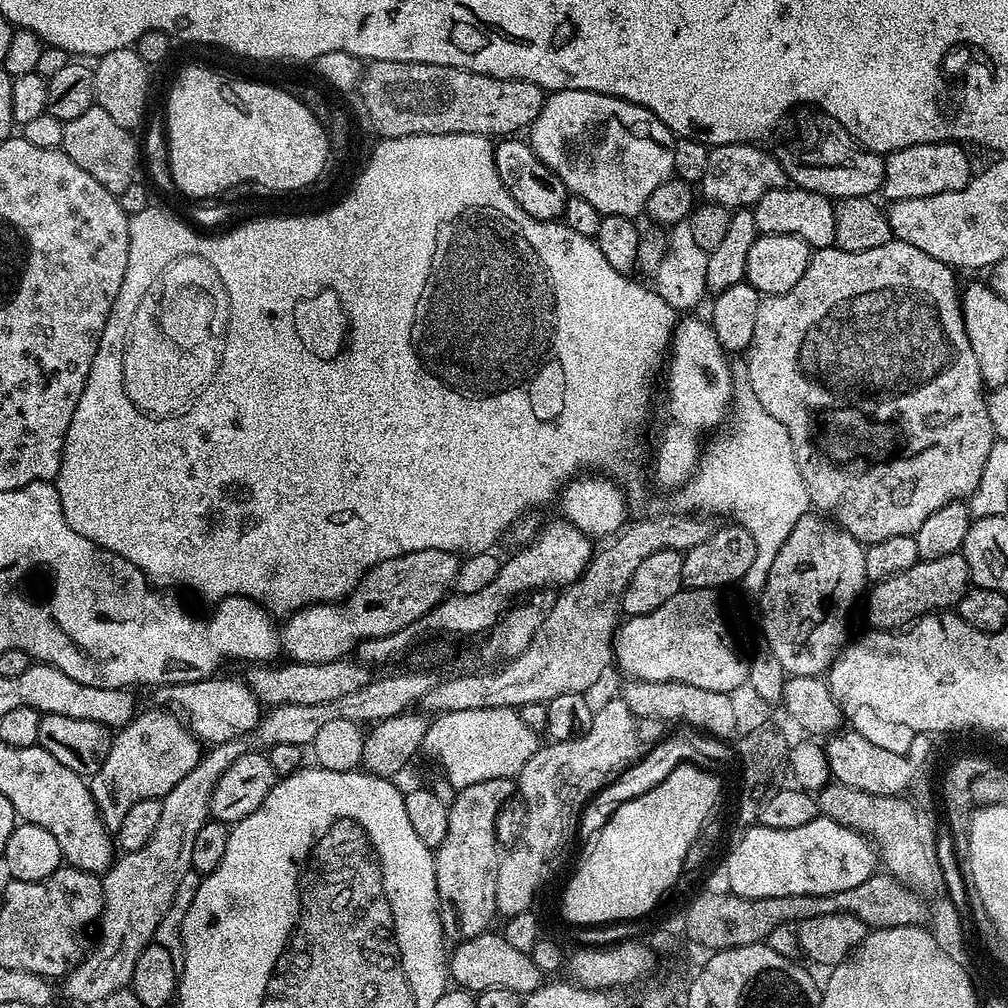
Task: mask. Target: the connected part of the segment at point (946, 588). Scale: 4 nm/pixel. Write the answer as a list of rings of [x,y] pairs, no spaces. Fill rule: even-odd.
[[[960,552],[933,560],[918,559],[914,566],[875,581],[872,589],[867,589],[867,627],[872,630],[900,630],[930,612],[951,609],[969,587],[968,579],[968,563]]]

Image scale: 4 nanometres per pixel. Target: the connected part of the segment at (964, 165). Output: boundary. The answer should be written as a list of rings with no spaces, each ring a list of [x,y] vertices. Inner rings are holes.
[[[941,142],[939,144],[915,144],[914,146],[906,146],[899,148],[897,152],[889,152],[884,156],[884,186],[882,189],[882,196],[885,196],[885,201],[891,202],[893,200],[901,200],[902,198],[930,198],[934,194],[946,194],[954,190],[962,190],[972,180],[974,169],[972,164],[968,161],[968,156],[963,152],[965,149],[956,142]]]

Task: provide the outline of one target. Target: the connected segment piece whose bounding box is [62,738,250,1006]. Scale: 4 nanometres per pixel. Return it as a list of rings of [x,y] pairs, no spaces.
[[[241,738],[209,747],[207,749],[209,752],[205,751],[201,755],[198,766],[194,766],[194,770],[190,770],[190,774],[186,774],[186,778],[182,778],[182,782],[178,782],[178,786],[174,786],[174,790],[170,790],[160,800],[162,814],[158,818],[158,826],[154,826],[154,834],[150,834],[150,842],[146,842],[146,846],[133,852],[117,855],[112,867],[103,873],[104,908],[100,911],[99,923],[104,924],[104,937],[97,942],[96,949],[81,964],[79,961],[63,977],[64,992],[70,999],[96,1006],[106,998],[106,994],[114,994],[114,990],[122,990],[131,985],[134,962],[138,962],[138,954],[142,954],[142,950],[153,943],[158,922],[162,922],[166,910],[170,910],[170,902],[174,902],[174,890],[178,890],[182,874],[186,874],[192,868],[191,855],[194,841],[197,840],[199,830],[210,819],[214,786],[235,760],[242,753],[249,751],[248,742],[247,739]]]

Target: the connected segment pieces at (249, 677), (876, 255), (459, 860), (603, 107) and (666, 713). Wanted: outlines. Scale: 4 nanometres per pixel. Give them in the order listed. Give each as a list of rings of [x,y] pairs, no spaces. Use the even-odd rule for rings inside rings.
[[[352,658],[326,662],[325,664],[297,664],[284,662],[279,668],[276,662],[256,662],[248,673],[242,676],[248,689],[264,706],[278,704],[325,704],[334,702],[334,698],[346,698],[346,694],[354,694],[354,690],[362,690],[370,679],[369,669]]]
[[[895,238],[888,240],[882,246],[874,246],[874,250],[862,250],[861,252],[843,252],[835,246],[831,248],[817,248],[809,255],[808,265],[790,290],[781,296],[764,296],[758,306],[758,319],[754,325],[754,338],[746,349],[748,356],[748,384],[752,387],[755,403],[761,404],[770,415],[778,418],[782,426],[790,434],[790,442],[794,450],[796,465],[804,479],[804,492],[817,504],[821,513],[827,514],[839,527],[848,532],[861,545],[867,546],[874,542],[882,542],[886,538],[895,536],[910,536],[930,518],[934,510],[953,502],[963,501],[975,491],[982,477],[983,466],[990,455],[993,441],[997,439],[996,432],[992,428],[990,414],[987,412],[986,389],[983,380],[980,379],[978,362],[974,362],[974,350],[970,350],[970,342],[966,338],[964,329],[964,315],[960,309],[961,289],[956,289],[957,273],[948,265],[938,262],[938,258],[930,258],[918,246],[910,246],[906,242]],[[892,412],[908,412],[904,420],[914,420],[916,428],[918,424],[928,422],[928,456],[922,456],[924,466],[930,466],[932,470],[880,470],[880,464],[862,464],[862,444],[854,444],[853,429],[838,431],[837,435],[825,438],[822,434],[822,422],[830,414],[835,414],[853,420],[854,418],[866,418],[873,416],[879,420],[888,420]]]
[[[511,779],[490,780],[478,782],[459,789],[448,806],[448,825],[446,836],[434,849],[436,861],[436,900],[440,903],[440,921],[445,937],[449,941],[459,942],[469,940],[475,936],[489,931],[488,924],[494,917],[496,897],[496,865],[498,851],[496,852],[496,815],[500,812],[500,799],[503,796],[513,795],[514,784]]]
[[[577,88],[549,91],[536,120],[530,125],[530,143],[536,156],[568,187],[573,196],[586,198],[601,216],[639,217],[647,209],[650,194],[658,190],[662,181],[673,175],[674,137],[672,131],[641,104],[604,96],[601,92],[587,92]]]
[[[629,679],[622,699],[632,715],[641,718],[656,718],[665,722],[677,720],[676,724],[699,730],[712,738],[737,735],[734,707],[729,693],[714,690],[698,690],[698,686],[683,684],[677,680],[666,682],[646,682]]]

